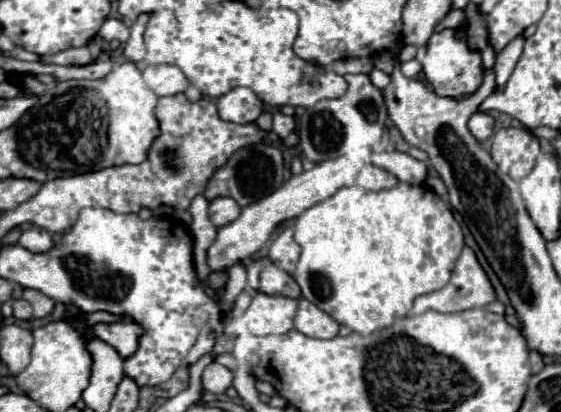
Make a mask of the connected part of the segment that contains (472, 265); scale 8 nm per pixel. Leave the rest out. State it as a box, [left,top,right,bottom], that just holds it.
[413,247,497,315]

